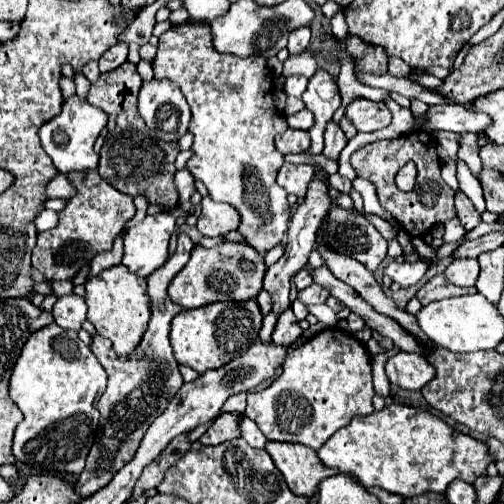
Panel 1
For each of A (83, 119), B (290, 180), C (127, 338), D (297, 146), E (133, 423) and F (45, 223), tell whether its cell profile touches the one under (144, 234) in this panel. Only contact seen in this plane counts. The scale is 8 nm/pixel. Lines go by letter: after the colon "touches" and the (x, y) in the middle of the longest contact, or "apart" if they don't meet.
A: apart
B: apart
C: touches (132, 272)
D: apart
E: touches (157, 269)
F: apart

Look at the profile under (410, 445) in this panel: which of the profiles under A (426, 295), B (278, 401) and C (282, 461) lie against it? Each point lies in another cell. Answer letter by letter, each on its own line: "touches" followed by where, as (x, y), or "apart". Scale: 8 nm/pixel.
A: apart
B: touches (342, 427)
C: touches (324, 464)

